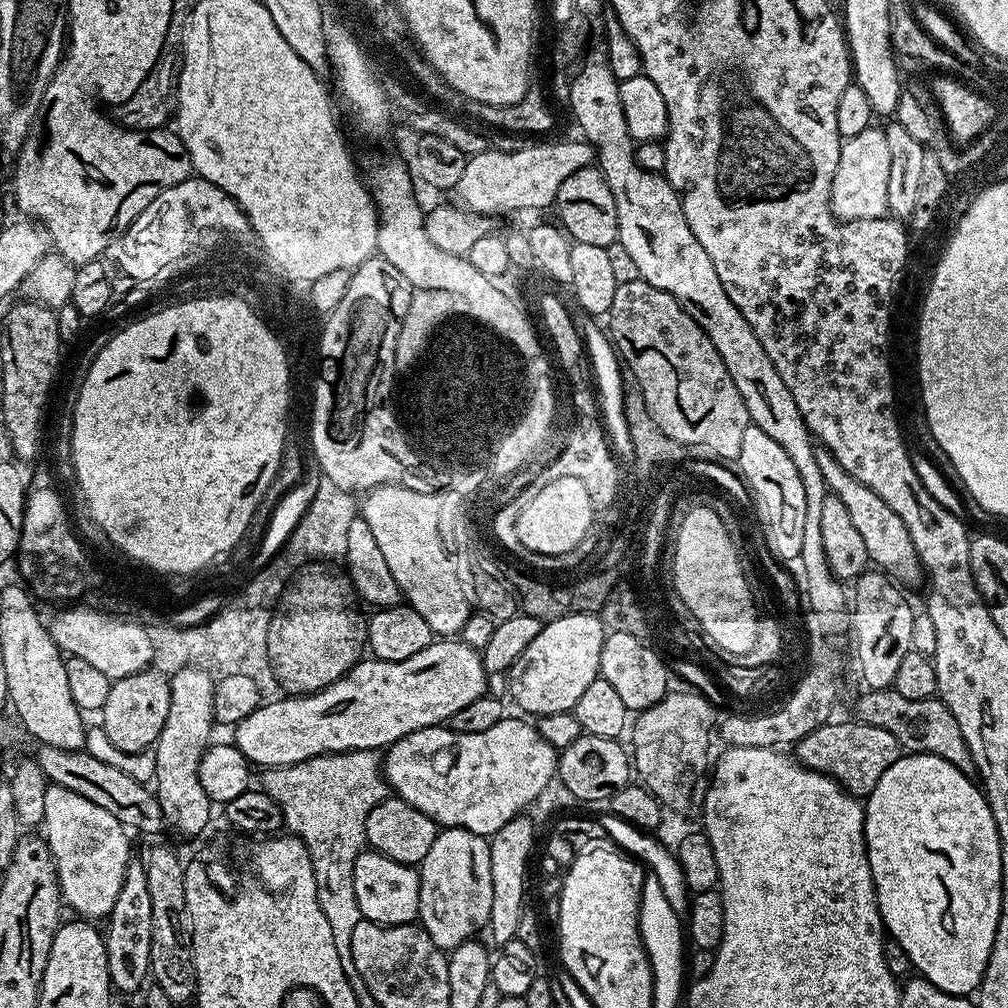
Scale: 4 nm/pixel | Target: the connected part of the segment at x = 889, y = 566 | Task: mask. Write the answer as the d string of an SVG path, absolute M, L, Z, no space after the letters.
M817 447L814 459L822 469L822 478L829 493L842 498L842 502L845 503L858 535L866 545L869 561L885 576L905 589L914 587L919 580L921 583L925 579L924 567L918 558L918 550L914 550L914 542L910 542L910 530L906 530L906 522L902 522L902 518L898 518L898 514L894 514L894 510L890 510L890 506L886 506L886 502L882 502L882 498L878 498L874 490L870 490L870 486L862 486L858 478L842 470L838 458L834 458L834 454L830 454L828 448Z

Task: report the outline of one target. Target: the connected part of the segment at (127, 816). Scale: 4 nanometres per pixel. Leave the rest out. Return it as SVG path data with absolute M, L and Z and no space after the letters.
M40 746L37 749L34 758L51 783L74 790L74 794L82 794L82 798L90 798L94 806L102 806L102 810L114 814L114 818L118 818L118 822L133 833L145 832L148 836L156 836L160 831L165 831L162 806L155 791L145 781L135 780L126 774L126 770L118 770L118 766L110 766L110 762L94 758L87 750L67 752L54 746Z

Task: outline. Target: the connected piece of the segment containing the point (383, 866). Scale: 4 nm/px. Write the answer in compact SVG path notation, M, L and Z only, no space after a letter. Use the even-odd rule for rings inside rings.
M371 850L360 853L354 862L354 898L358 898L358 910L361 917L375 924L411 924L419 917L420 874L411 864L394 862L382 854Z

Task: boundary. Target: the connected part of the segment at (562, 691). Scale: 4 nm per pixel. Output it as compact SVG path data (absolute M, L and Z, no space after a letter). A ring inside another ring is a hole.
M595 611L575 612L547 621L538 638L526 646L522 658L506 673L517 706L524 712L533 712L536 718L573 711L590 682L600 676L605 635L606 627Z

